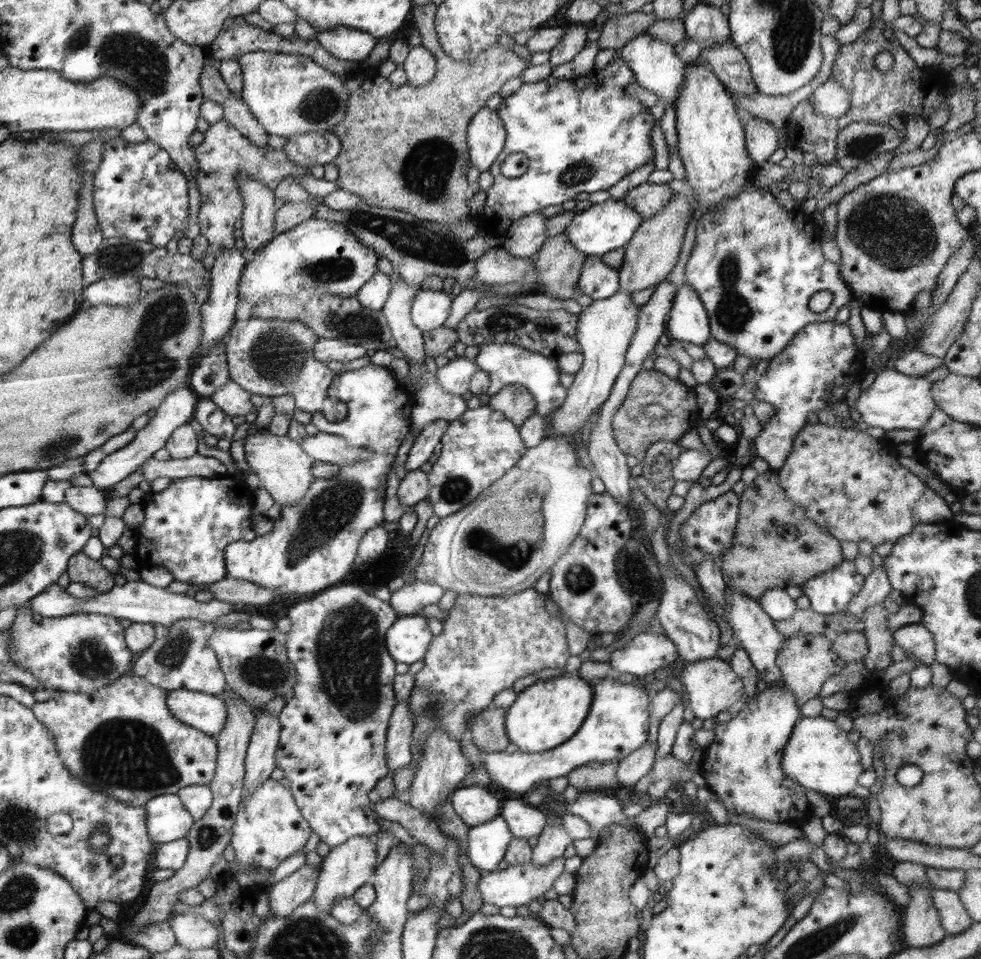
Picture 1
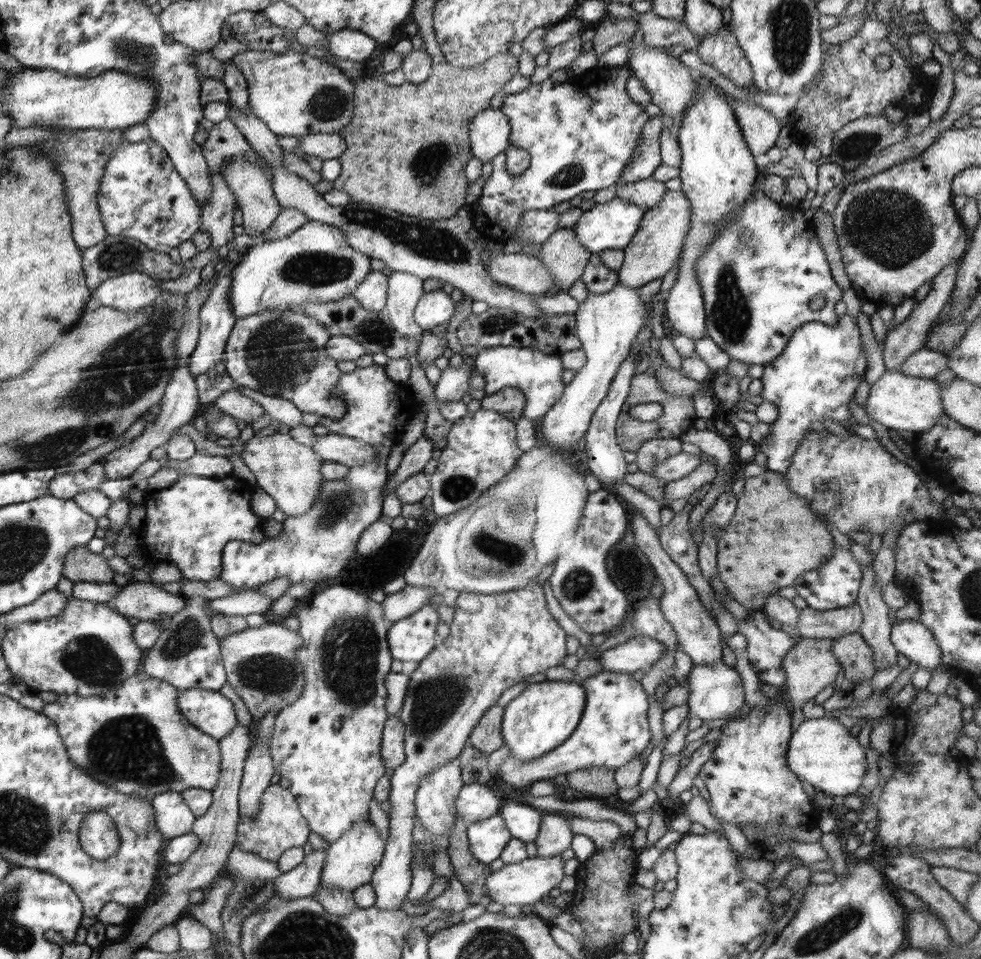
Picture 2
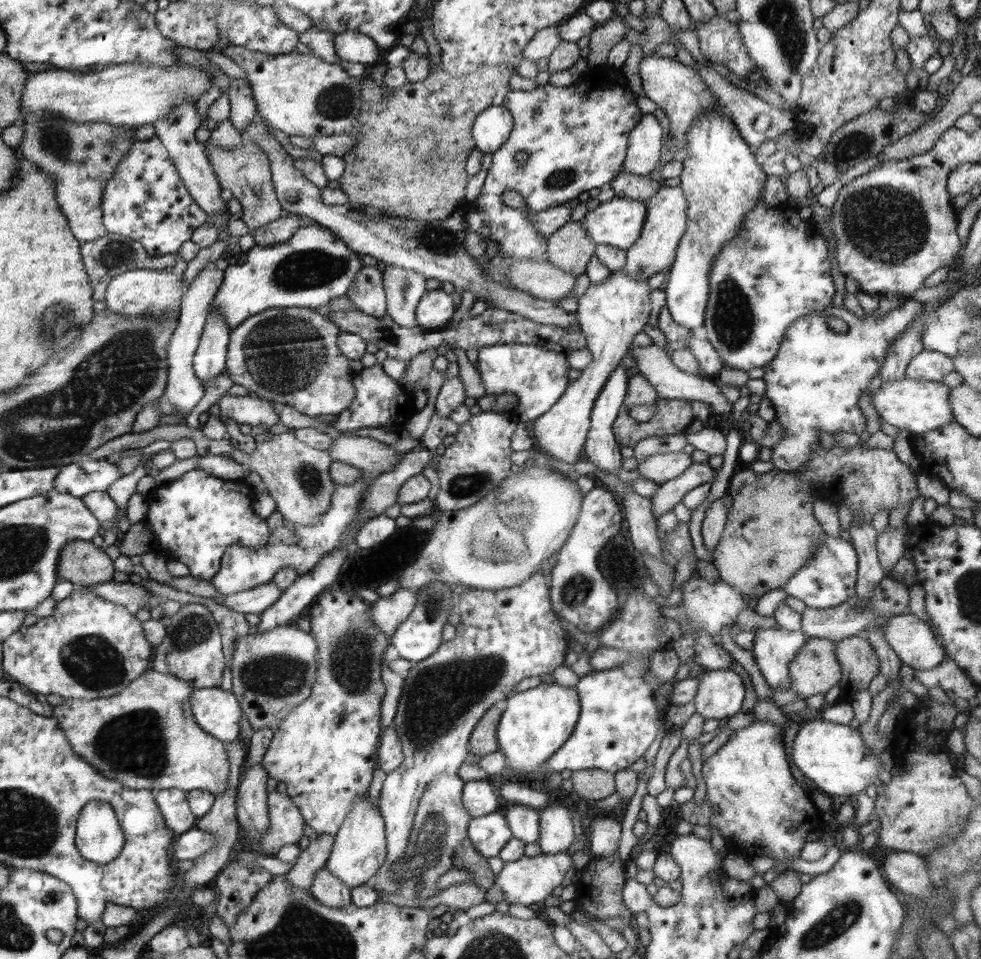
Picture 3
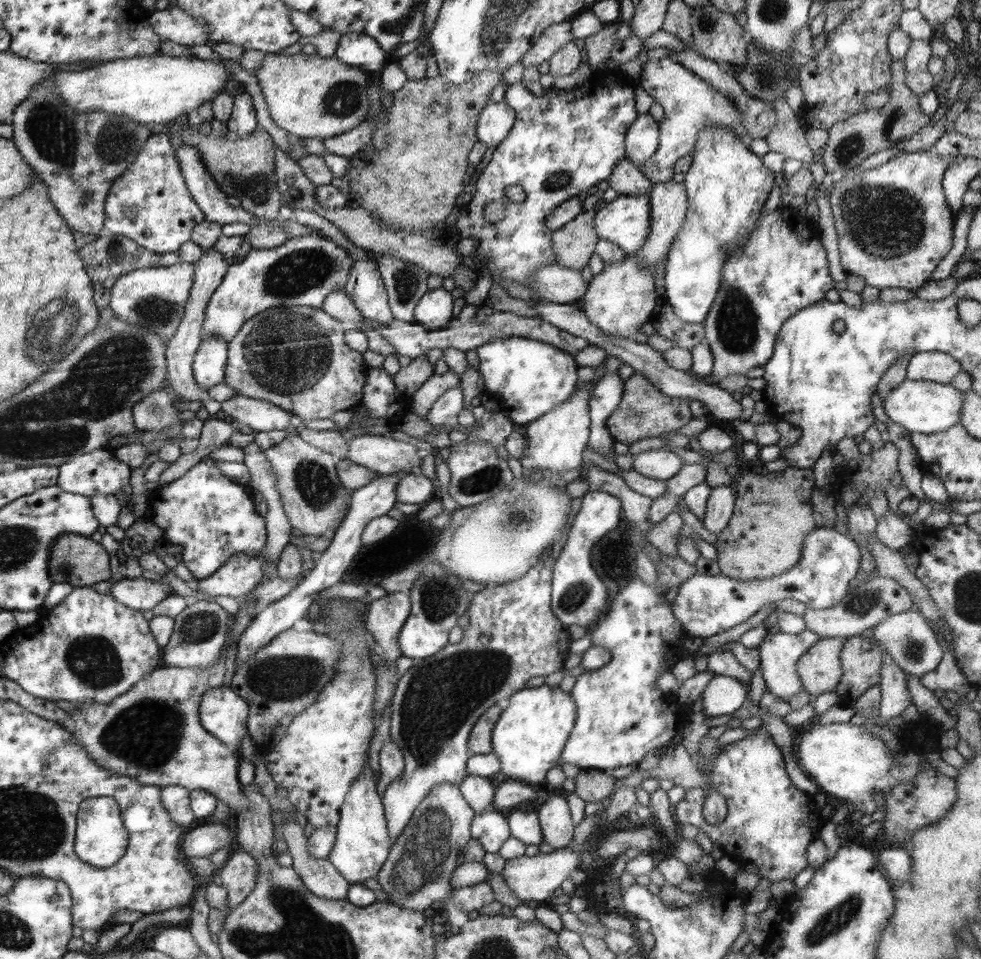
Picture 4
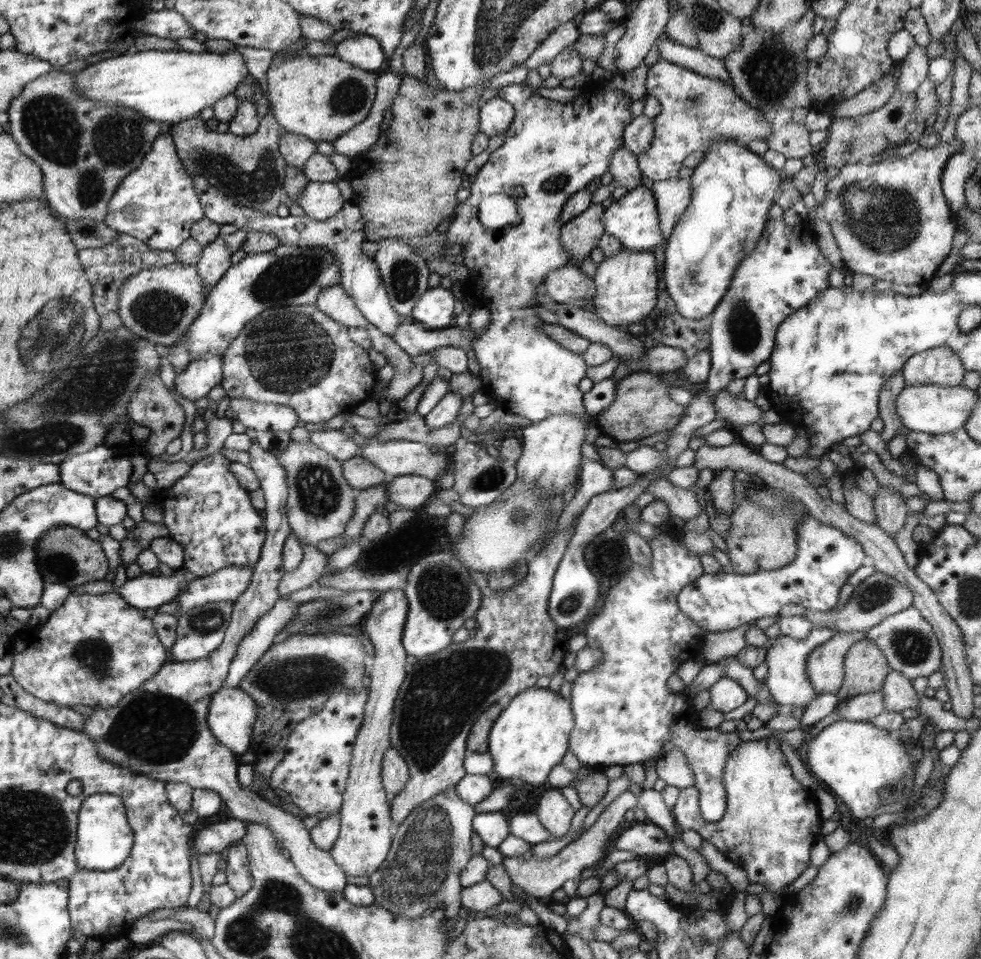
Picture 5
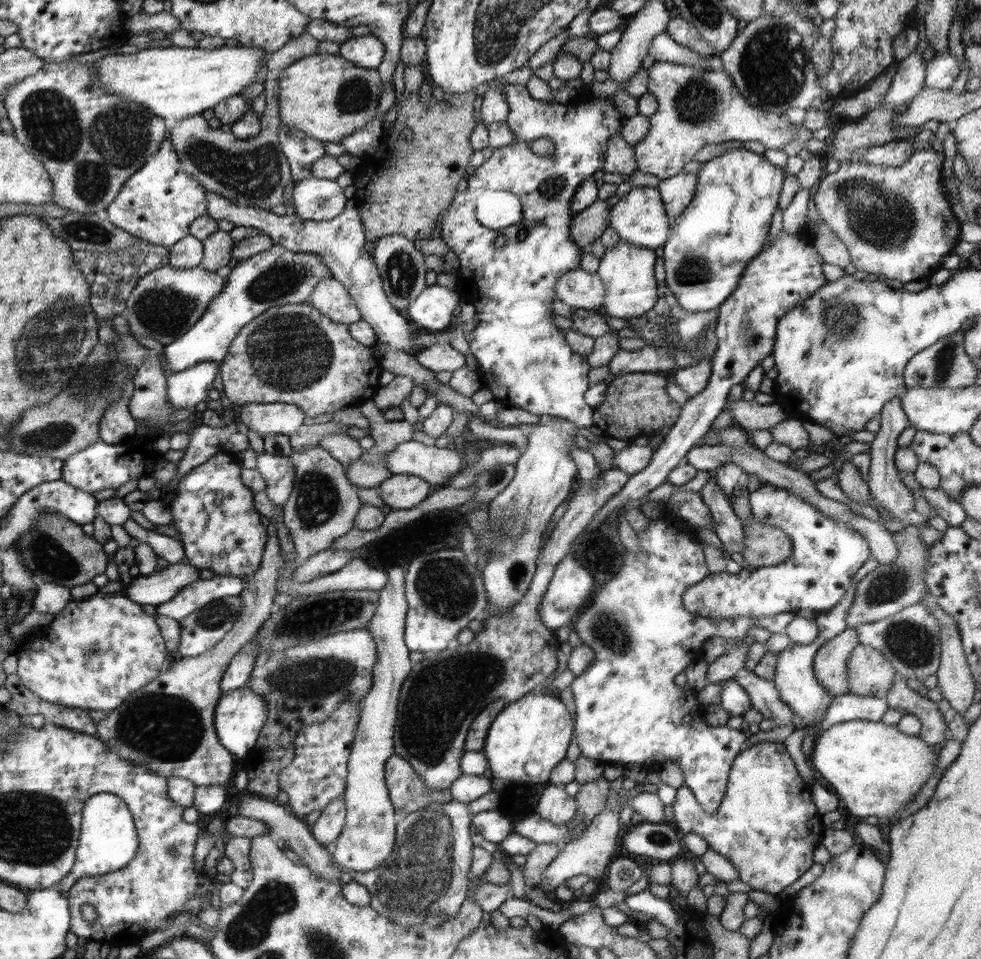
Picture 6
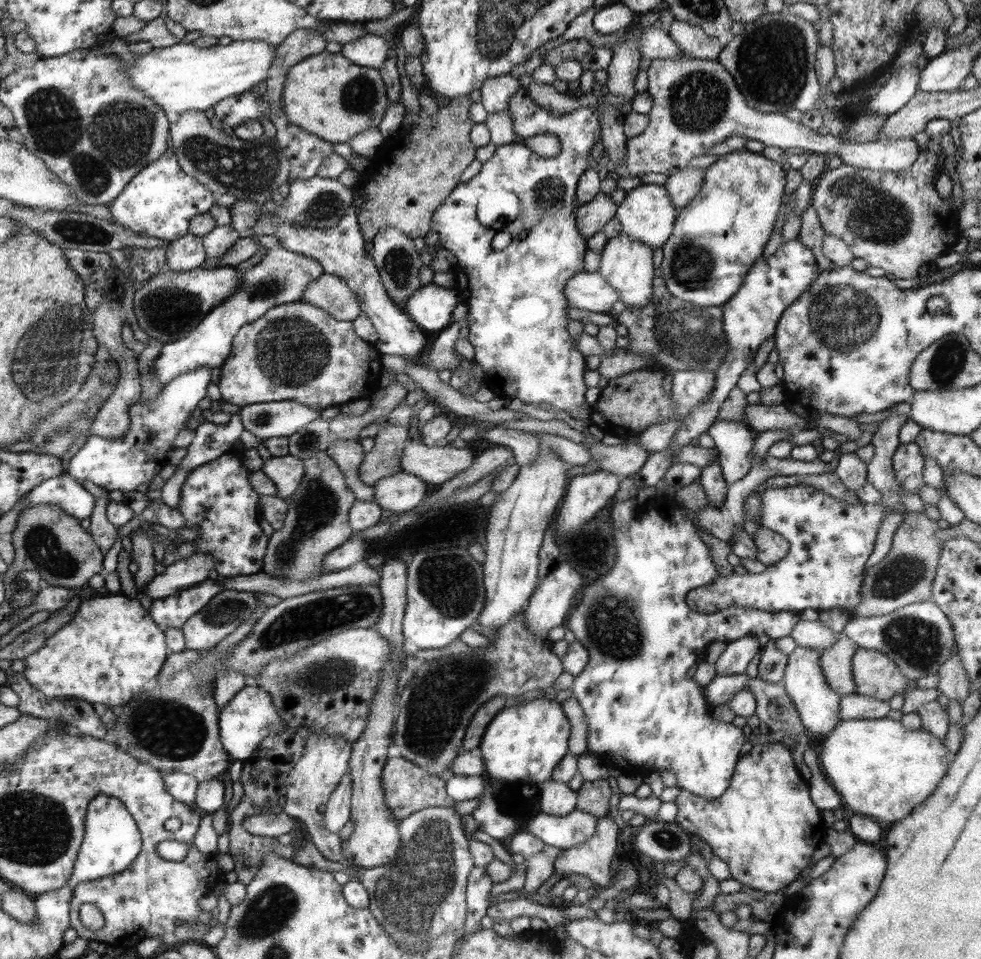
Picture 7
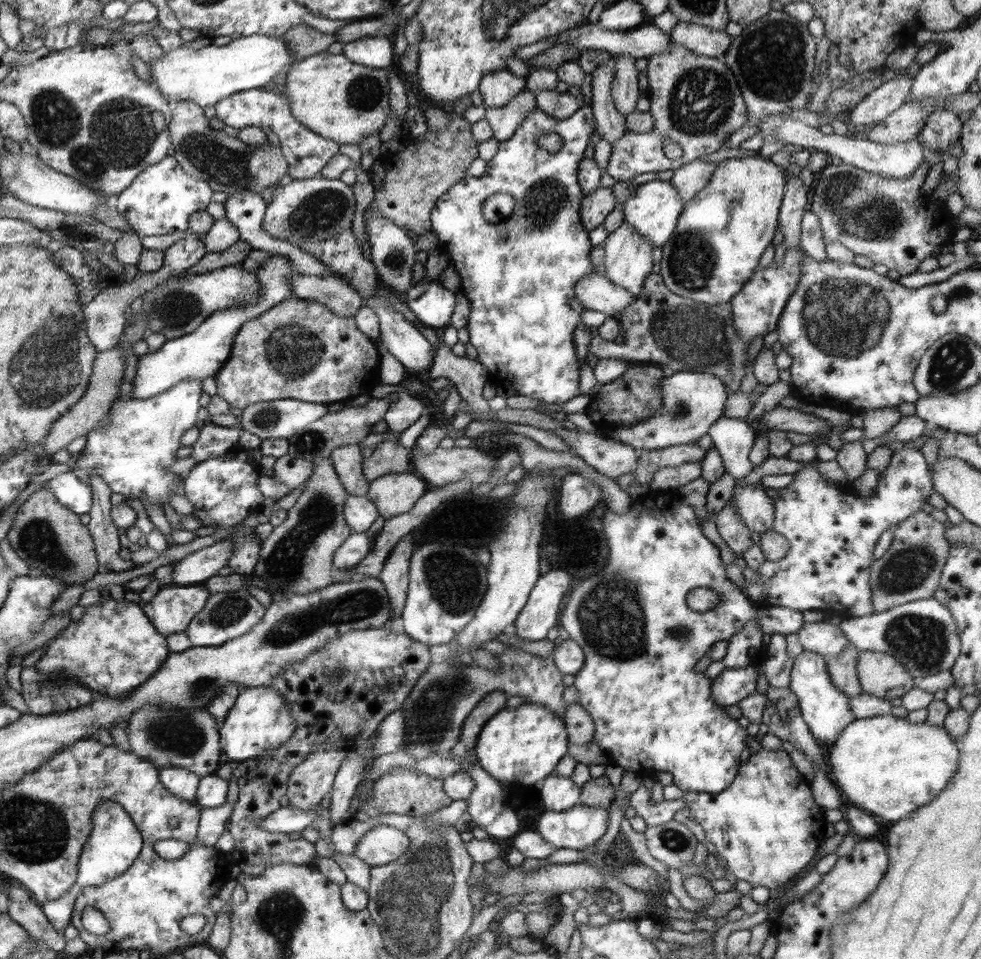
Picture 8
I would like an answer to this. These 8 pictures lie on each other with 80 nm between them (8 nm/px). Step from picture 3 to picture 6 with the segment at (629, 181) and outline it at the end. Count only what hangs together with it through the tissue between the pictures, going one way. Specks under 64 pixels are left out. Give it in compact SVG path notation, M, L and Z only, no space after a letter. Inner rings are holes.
M620 134L612 136L605 147L605 159L603 162L603 172L612 174L628 174L631 176L635 172L634 147Z

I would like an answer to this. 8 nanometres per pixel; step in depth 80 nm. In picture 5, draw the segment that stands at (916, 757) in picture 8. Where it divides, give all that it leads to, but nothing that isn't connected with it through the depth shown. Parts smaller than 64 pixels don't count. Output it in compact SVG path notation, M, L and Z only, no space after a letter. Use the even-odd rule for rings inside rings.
M840 719L813 733L806 750L807 768L826 784L826 790L850 808L856 818L874 818L882 806L878 790L903 784L904 777L915 768L906 745L897 732L880 729L867 721Z

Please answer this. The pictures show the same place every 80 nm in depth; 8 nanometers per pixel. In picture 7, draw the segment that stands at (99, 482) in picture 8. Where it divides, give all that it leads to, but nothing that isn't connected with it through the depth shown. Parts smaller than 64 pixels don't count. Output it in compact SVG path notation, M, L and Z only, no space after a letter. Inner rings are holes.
M109 492L96 500L96 506L90 516L90 526L87 529L93 538L97 541L97 545L102 551L108 554L108 550L114 546L117 538L118 527L112 524L107 517L106 507L111 501Z

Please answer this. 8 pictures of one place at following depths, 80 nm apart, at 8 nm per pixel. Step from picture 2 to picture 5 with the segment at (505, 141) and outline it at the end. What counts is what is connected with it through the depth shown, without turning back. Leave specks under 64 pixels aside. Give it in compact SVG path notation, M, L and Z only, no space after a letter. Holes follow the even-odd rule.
M494 97L479 108L479 130L488 136L488 140L506 134L514 118L514 107L503 98Z

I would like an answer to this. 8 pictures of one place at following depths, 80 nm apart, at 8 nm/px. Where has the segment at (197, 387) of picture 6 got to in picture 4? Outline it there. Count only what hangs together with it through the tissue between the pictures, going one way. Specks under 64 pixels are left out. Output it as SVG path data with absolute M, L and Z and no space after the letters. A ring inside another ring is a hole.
M214 335L202 339L193 361L194 381L198 387L208 391L224 382L227 362L226 340Z

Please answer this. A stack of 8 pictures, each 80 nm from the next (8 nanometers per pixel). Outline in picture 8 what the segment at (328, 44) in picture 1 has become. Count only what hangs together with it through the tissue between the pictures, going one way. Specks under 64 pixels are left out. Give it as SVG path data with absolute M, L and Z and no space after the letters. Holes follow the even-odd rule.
M372 36L346 43L343 54L360 65L388 69L394 60L394 46L388 37Z

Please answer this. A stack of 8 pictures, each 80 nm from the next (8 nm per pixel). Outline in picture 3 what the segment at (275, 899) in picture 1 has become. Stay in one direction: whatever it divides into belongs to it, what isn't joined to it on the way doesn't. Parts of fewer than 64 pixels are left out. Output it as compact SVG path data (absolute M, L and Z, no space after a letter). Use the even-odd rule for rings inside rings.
M318 834L298 856L297 863L287 872L286 878L298 890L310 890L314 884L317 872L328 865L333 851L334 837L328 834Z

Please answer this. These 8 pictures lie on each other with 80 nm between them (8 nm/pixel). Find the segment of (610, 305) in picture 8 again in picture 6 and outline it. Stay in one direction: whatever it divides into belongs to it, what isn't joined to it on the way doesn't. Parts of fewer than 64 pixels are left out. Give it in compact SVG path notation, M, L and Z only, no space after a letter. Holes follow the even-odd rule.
M580 268L562 274L555 282L555 293L568 306L601 312L607 288L598 274Z

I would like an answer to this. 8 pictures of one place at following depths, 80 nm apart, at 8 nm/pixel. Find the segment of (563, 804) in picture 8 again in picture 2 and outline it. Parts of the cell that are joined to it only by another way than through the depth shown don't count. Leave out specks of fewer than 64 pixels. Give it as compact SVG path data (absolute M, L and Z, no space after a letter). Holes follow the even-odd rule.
M543 813L536 847L538 858L554 858L571 848L574 834L570 830L569 816L562 813Z

